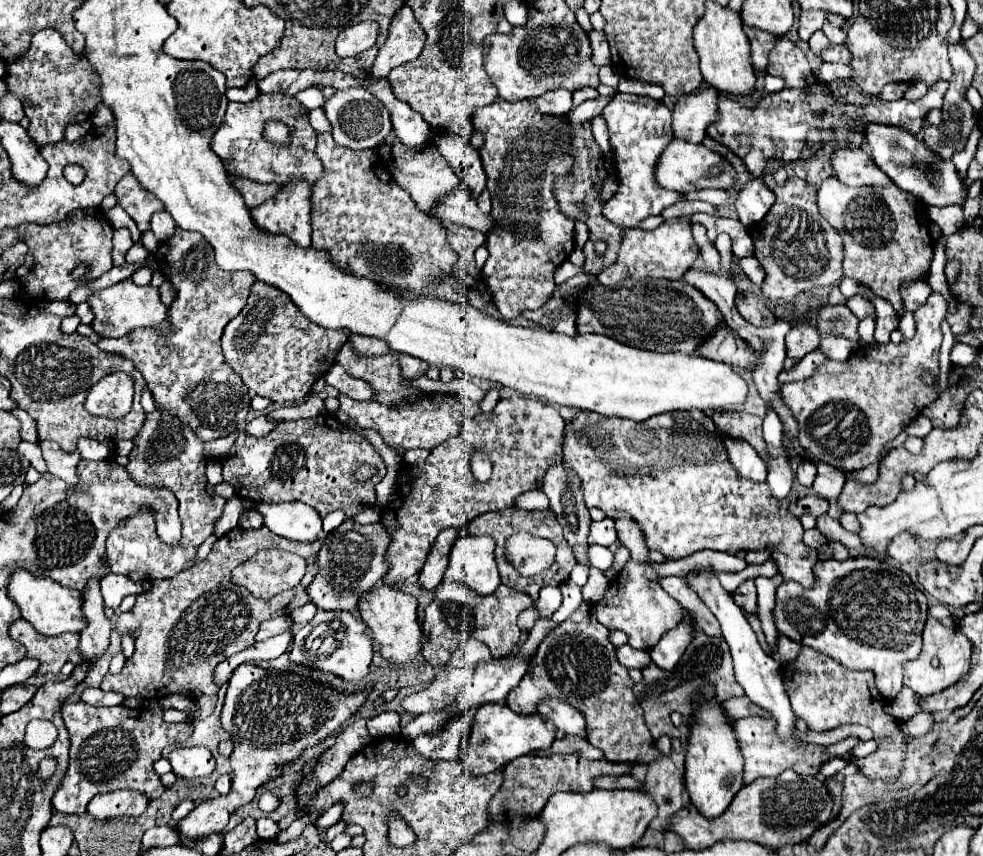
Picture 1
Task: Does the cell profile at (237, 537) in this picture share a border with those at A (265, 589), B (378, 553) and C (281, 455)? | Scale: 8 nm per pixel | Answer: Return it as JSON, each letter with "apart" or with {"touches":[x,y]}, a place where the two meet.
{"A":{"touches":[253,555]},"B":{"touches":[316,572]},"C":"apart"}

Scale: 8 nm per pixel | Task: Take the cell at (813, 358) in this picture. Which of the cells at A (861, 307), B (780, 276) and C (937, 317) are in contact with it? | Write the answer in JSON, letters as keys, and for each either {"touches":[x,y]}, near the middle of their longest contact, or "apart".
{"A":"apart","B":"apart","C":{"touches":[806,378]}}

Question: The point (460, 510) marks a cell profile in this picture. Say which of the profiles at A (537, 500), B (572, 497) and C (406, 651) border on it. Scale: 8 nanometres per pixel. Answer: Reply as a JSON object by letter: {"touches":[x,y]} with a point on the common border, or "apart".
{"A":{"touches":[523,493]},"B":{"touches":[546,470]},"C":{"touches":[388,584]}}

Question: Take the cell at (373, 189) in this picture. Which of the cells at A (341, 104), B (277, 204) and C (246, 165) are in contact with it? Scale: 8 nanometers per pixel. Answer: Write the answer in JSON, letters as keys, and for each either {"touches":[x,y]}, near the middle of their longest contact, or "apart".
{"A":{"touches":[346,146]},"B":{"touches":[311,213]},"C":{"touches":[318,158]}}

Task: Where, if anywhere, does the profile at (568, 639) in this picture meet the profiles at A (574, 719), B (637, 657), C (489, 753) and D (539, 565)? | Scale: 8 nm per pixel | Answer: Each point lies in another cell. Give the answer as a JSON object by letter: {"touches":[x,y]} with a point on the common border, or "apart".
{"A":{"touches":[566,703]},"B":{"touches":[618,660]},"C":{"touches":[517,711]},"D":"apart"}

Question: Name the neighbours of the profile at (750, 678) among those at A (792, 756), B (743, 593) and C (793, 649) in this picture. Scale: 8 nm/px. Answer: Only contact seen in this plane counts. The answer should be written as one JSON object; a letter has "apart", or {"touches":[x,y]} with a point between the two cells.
{"A":{"touches":[778,736]},"B":{"touches":[737,605]},"C":{"touches":[777,660]}}

